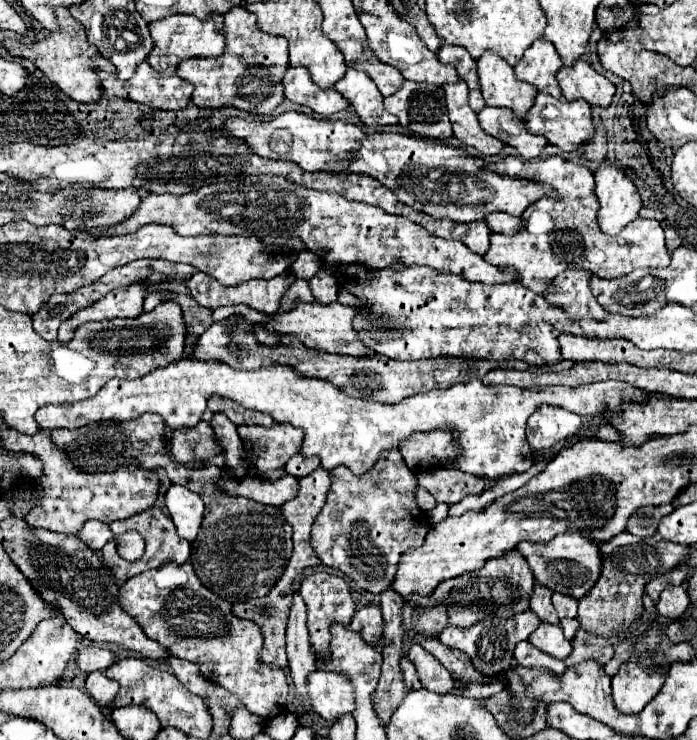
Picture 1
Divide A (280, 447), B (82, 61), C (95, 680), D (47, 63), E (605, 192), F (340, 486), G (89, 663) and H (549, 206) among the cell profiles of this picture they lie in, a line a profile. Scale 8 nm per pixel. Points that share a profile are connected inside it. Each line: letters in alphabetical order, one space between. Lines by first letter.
A
B D
C
E
F
G
H

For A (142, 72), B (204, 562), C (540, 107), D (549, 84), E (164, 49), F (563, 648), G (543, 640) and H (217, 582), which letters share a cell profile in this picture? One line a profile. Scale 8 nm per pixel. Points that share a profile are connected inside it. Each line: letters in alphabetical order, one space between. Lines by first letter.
A
B H
C
D
E
F G

